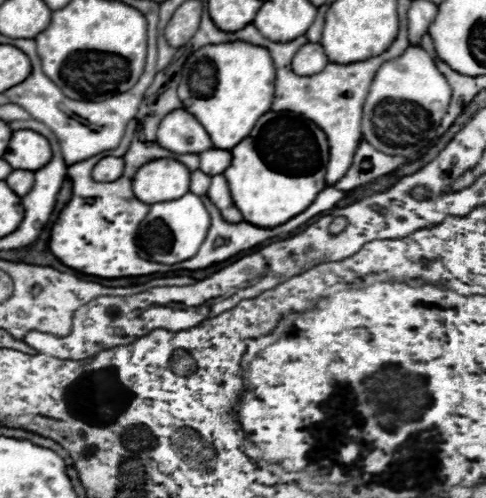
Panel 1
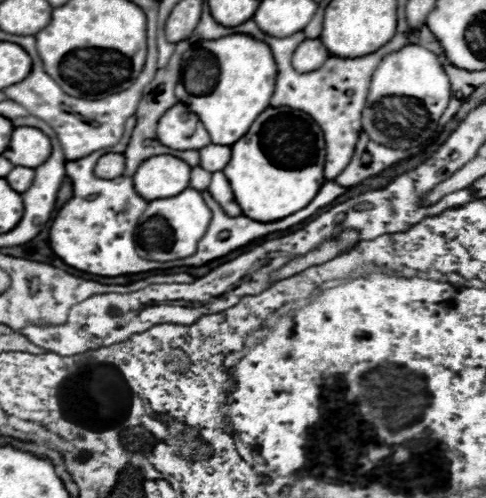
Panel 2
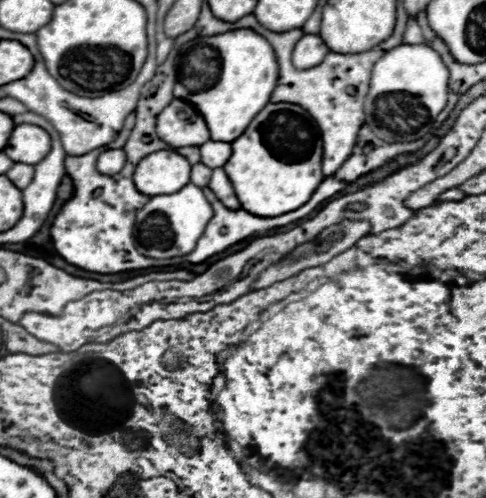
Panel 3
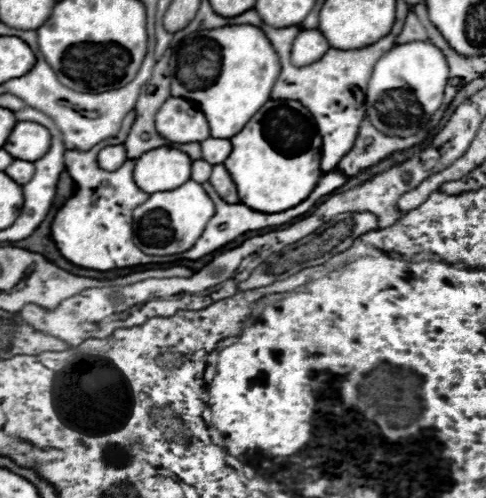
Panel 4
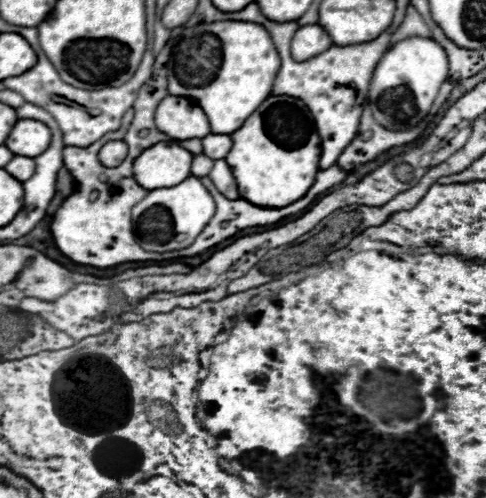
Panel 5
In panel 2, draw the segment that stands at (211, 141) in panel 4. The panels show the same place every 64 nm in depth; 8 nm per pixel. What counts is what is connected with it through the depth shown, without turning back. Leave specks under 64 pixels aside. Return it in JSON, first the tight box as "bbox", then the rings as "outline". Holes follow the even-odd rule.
{"bbox":[200,146,230,172],"outline":[[[204,146],[200,150],[200,164],[204,170],[216,172],[224,170],[224,166],[230,162],[230,146]]]}

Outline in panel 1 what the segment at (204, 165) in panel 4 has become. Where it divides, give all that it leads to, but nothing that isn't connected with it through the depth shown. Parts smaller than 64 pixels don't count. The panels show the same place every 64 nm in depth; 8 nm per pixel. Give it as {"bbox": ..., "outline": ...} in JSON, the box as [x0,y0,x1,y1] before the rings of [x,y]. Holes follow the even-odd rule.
{"bbox":[190,170,210,196],"outline":[[[194,170],[190,178],[190,192],[202,196],[208,192],[208,186],[210,186],[210,176],[202,174],[202,170]]]}

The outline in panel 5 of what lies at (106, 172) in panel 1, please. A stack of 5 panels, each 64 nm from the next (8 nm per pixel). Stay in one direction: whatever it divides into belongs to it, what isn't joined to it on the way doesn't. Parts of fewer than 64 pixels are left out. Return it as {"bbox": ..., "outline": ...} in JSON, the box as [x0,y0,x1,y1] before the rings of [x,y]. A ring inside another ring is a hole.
{"bbox":[98,140,128,168],"outline":[[[110,140],[110,142],[106,142],[106,144],[100,148],[98,158],[100,158],[100,162],[102,162],[104,166],[114,168],[114,166],[118,166],[118,164],[126,158],[126,152],[128,152],[128,146],[126,146],[124,140]]]}

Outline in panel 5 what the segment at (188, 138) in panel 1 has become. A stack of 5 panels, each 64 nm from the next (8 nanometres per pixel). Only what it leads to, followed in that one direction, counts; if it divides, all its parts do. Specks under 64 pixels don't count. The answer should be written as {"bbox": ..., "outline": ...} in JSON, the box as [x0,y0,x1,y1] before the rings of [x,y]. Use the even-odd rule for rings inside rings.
{"bbox":[156,96,210,140],"outline":[[[166,96],[156,108],[156,128],[174,140],[204,138],[210,134],[210,124],[200,106],[184,96]]]}

